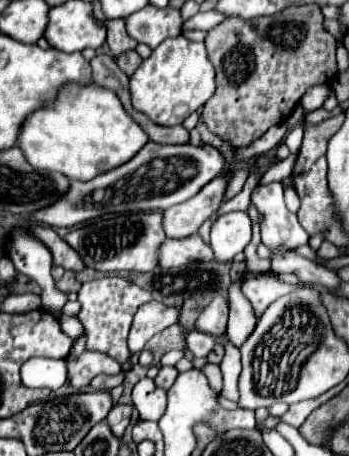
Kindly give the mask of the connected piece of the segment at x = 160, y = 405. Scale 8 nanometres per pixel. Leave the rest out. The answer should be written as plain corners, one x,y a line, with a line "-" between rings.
144,377
132,390
132,401
142,420
158,422
166,412
166,392

